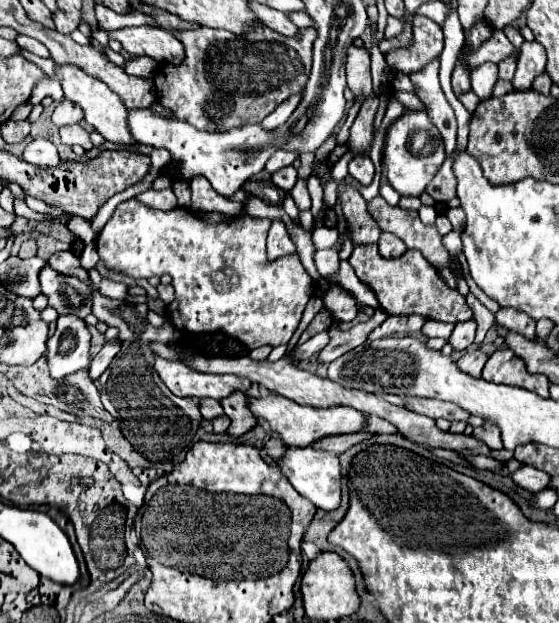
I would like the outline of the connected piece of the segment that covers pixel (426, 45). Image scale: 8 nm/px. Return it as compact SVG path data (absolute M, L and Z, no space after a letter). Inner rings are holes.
M415 16L413 18L413 36L415 36L413 46L391 50L389 54L385 54L385 60L391 70L411 74L441 56L443 30L437 22L433 22L425 16Z

